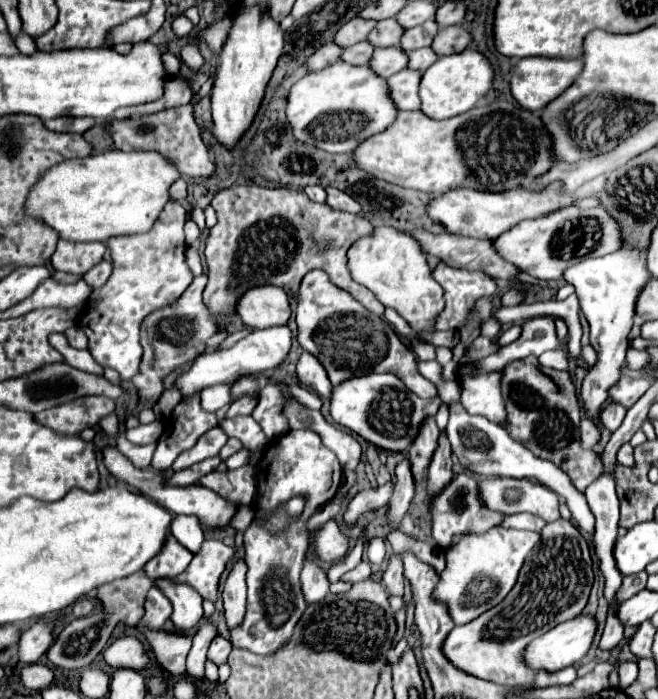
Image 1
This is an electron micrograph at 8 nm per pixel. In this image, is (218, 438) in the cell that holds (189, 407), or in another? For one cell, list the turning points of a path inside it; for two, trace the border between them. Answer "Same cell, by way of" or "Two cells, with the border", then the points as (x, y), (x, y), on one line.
Two cells, with the border (180, 455), (186, 452), (186, 450), (191, 450), (200, 439), (200, 436), (207, 434), (212, 428), (219, 425)

